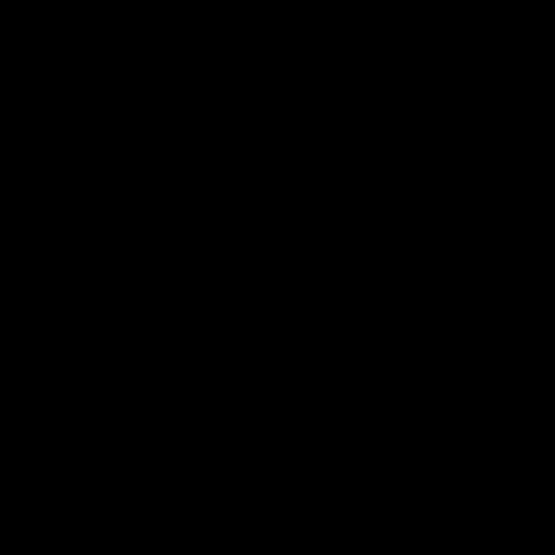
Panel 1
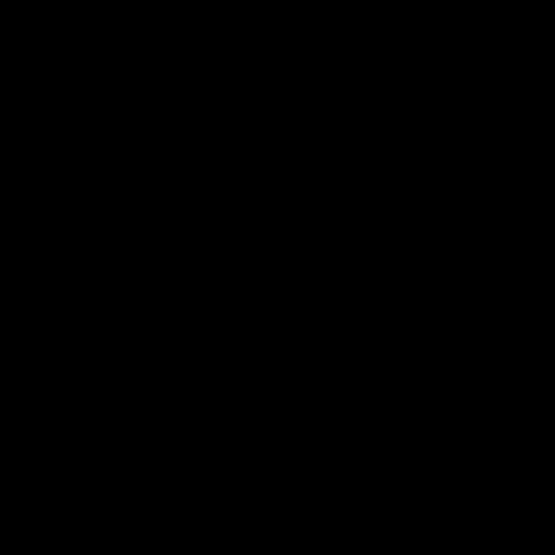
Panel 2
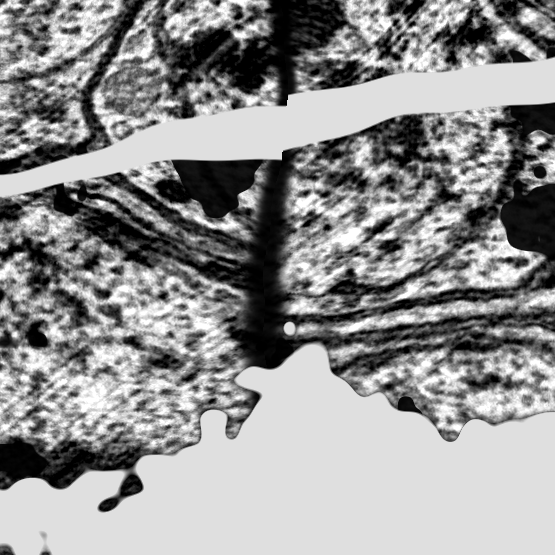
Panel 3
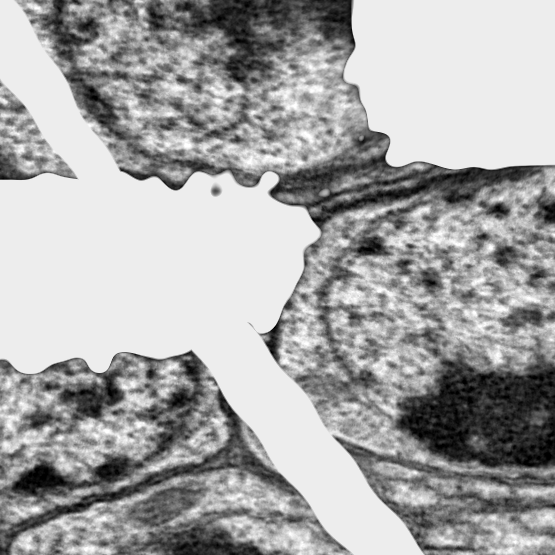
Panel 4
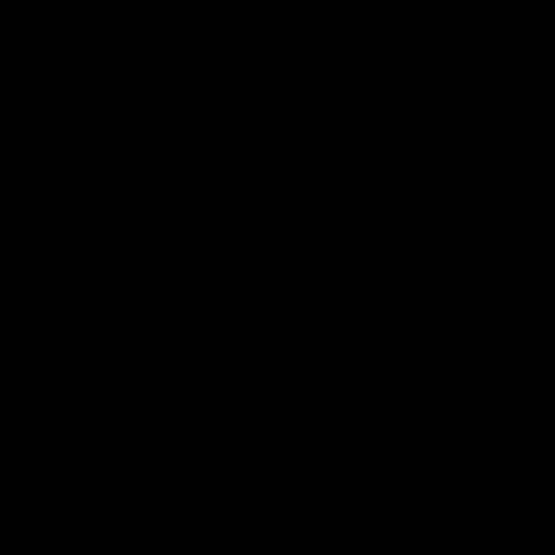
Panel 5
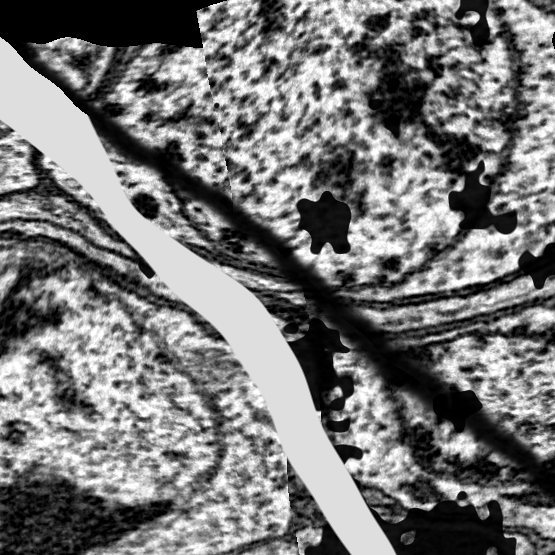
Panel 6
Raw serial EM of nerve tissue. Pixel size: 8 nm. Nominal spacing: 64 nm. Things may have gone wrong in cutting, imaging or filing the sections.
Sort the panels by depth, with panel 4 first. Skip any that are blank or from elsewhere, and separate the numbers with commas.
4, 3, 6

